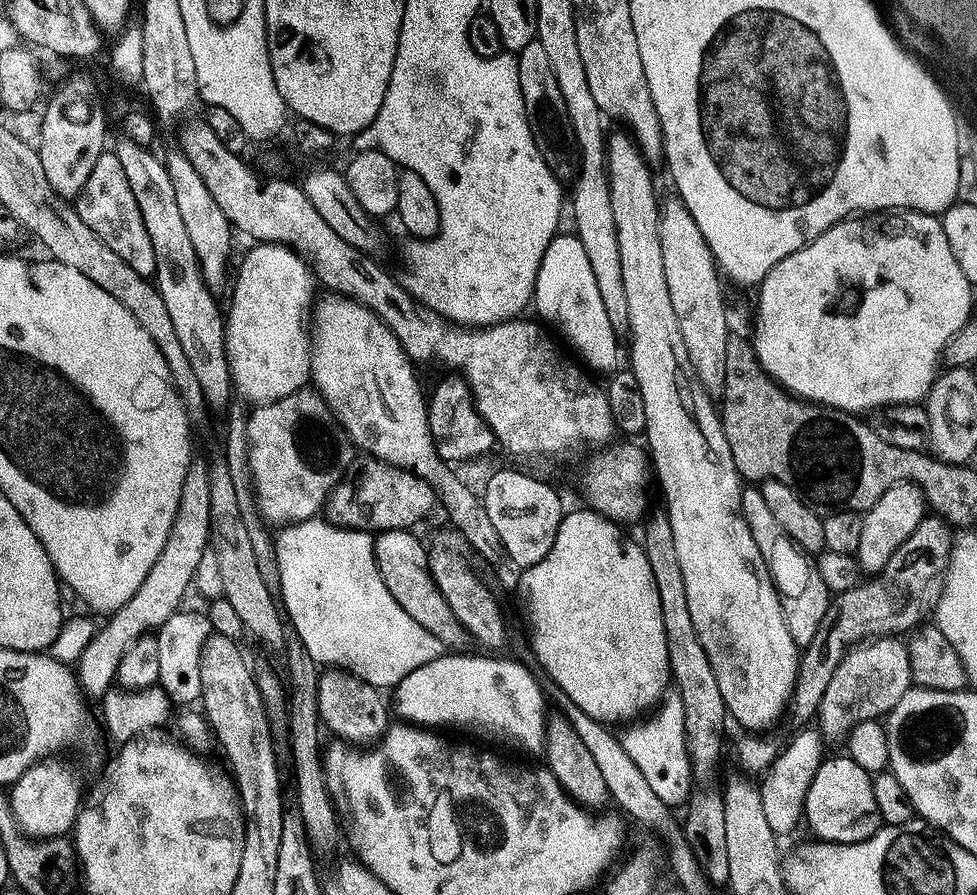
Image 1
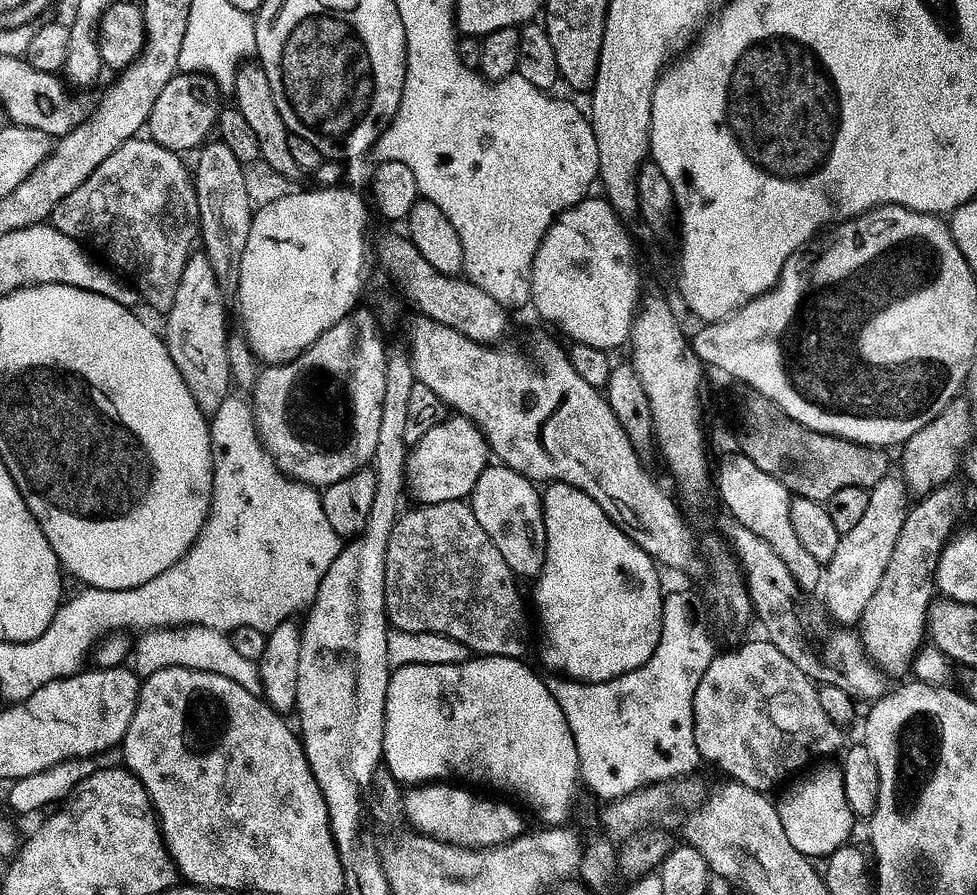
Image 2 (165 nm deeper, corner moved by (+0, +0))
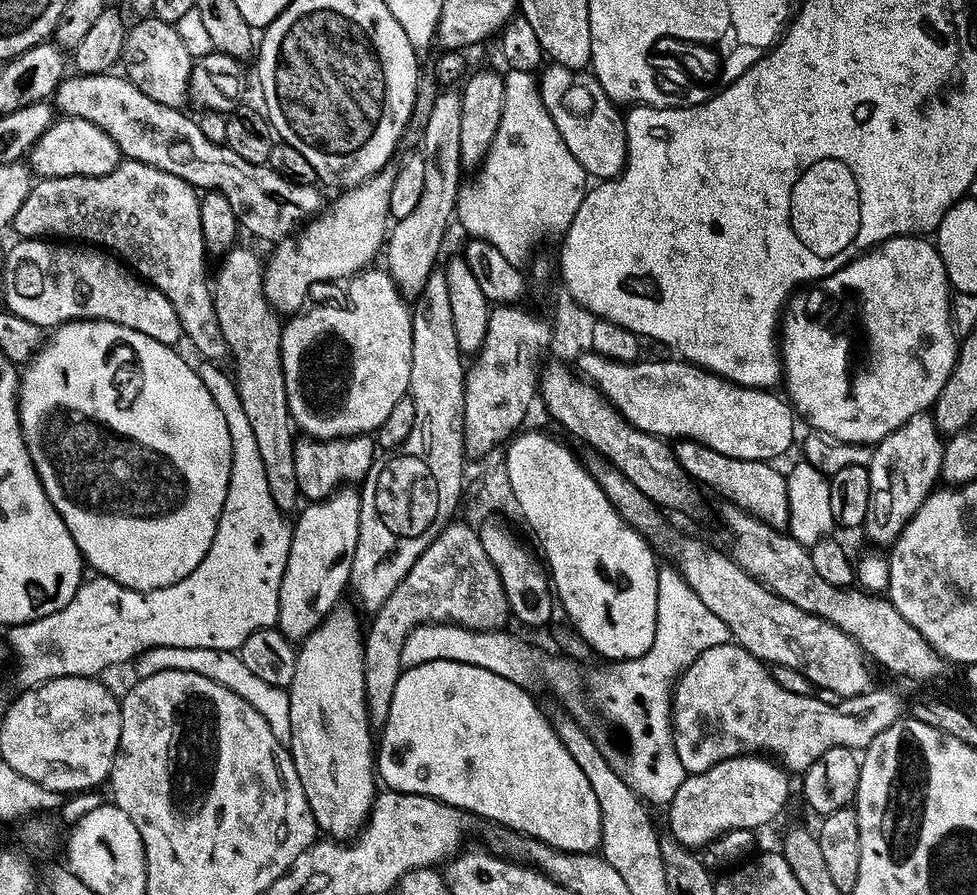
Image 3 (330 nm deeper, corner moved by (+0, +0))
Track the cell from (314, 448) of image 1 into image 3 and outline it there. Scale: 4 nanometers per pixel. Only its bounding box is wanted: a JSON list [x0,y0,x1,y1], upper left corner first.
[280,266,412,440]

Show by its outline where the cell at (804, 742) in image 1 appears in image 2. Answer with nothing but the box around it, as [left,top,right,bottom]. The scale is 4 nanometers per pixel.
[822,475,910,626]

